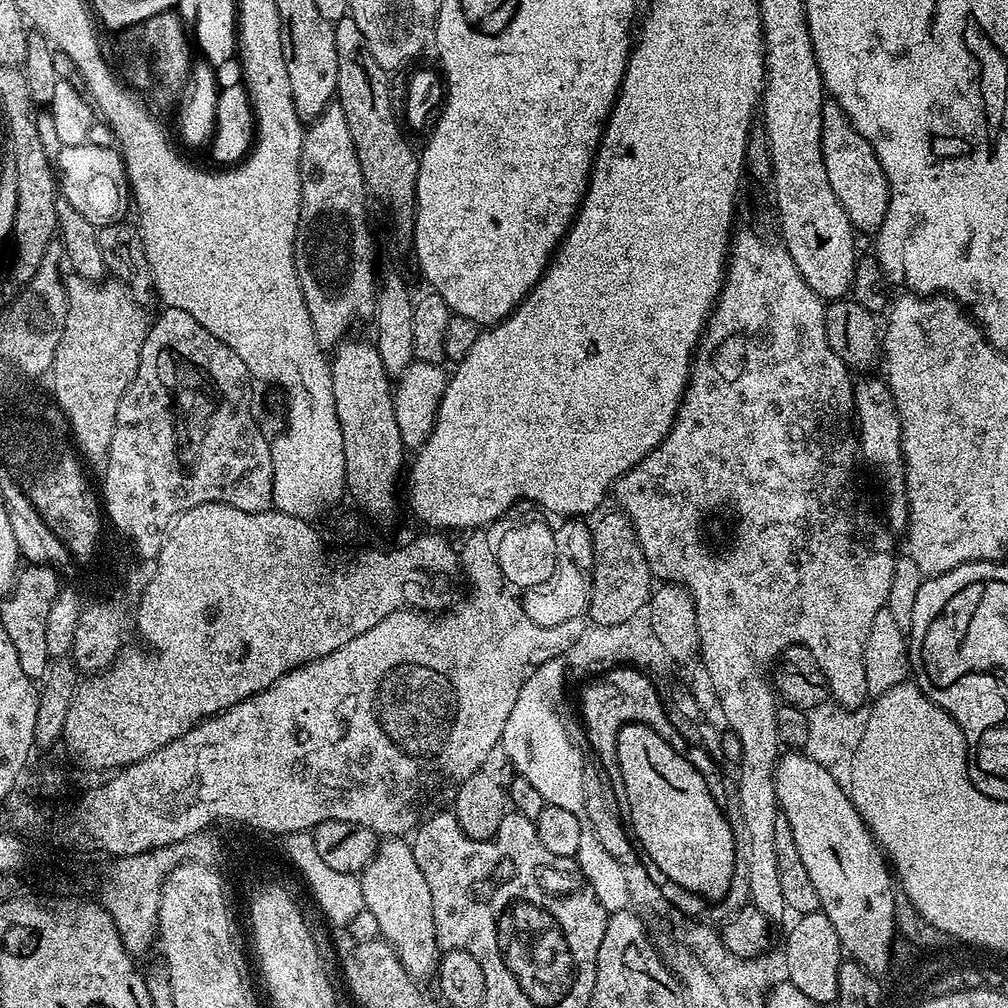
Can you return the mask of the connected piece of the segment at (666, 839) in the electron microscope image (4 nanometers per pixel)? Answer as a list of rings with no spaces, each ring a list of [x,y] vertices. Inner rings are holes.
[[[644,724],[622,725],[616,739],[616,753],[618,766],[622,770],[622,782],[626,785],[626,816],[639,851],[652,859],[651,867],[656,867],[663,879],[678,882],[678,886],[686,886],[686,890],[703,896],[705,901],[723,901],[738,872],[737,833],[728,823],[725,809],[708,793],[702,774],[698,774],[698,770],[690,766],[685,756],[670,746],[670,742],[654,734],[654,730]]]

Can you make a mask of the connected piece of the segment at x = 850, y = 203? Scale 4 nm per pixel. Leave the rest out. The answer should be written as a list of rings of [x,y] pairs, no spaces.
[[[825,97],[822,106],[822,150],[823,161],[826,167],[826,178],[830,188],[838,198],[839,204],[846,210],[853,229],[864,232],[874,232],[879,229],[888,209],[888,179],[878,162],[873,147],[849,122],[848,116],[838,106],[836,100]]]

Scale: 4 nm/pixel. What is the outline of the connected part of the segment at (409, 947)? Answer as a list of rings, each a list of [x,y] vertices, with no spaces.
[[[400,838],[385,839],[377,847],[372,861],[359,873],[358,879],[365,909],[374,914],[381,937],[396,951],[406,974],[417,982],[431,981],[442,953],[436,945],[430,886],[426,886],[426,878],[422,878],[422,870],[418,870],[418,862],[414,862],[411,843]]]

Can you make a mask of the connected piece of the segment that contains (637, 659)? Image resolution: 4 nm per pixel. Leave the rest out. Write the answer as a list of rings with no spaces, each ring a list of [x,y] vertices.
[[[643,608],[625,622],[616,623],[612,627],[585,625],[582,633],[568,647],[564,657],[569,673],[574,676],[588,676],[584,678],[600,676],[614,668],[627,666],[647,670],[653,677],[661,678],[660,676],[666,675],[668,668],[672,666],[662,642],[654,632],[648,608]]]

